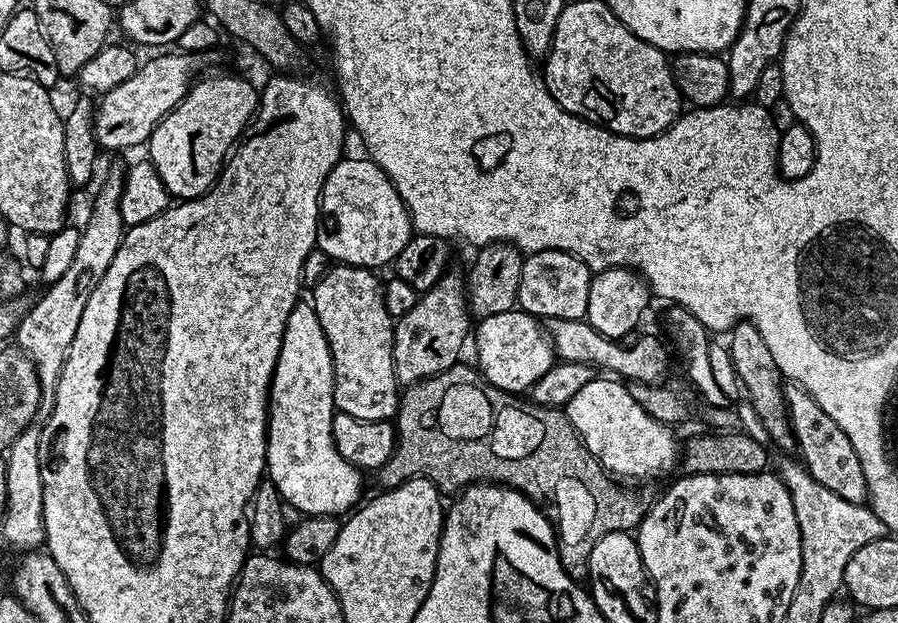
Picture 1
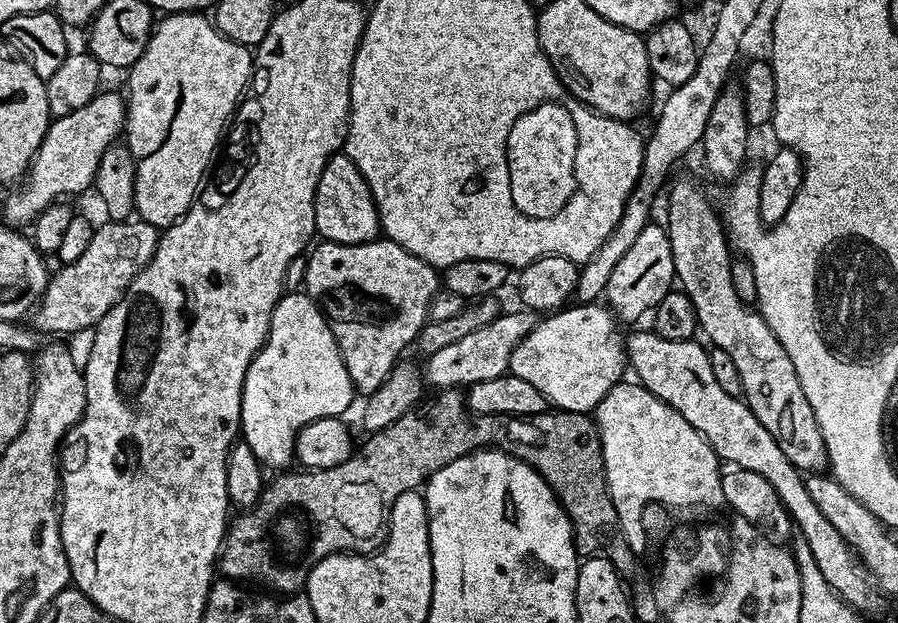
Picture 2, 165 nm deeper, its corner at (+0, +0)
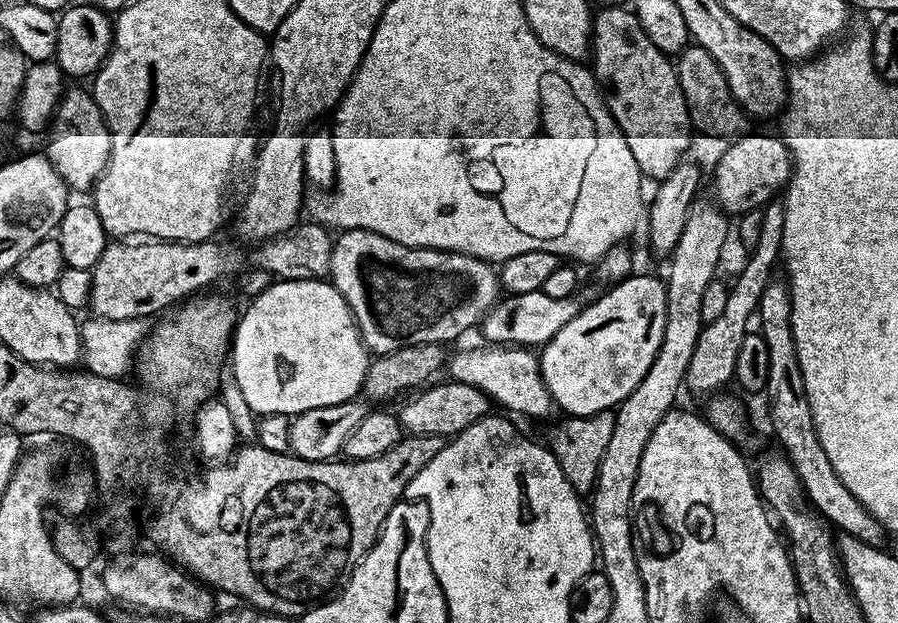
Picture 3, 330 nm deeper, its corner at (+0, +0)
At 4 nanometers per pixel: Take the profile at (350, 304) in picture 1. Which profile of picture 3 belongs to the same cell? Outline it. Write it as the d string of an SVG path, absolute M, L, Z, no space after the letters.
M349 228L335 237L328 276L338 294L346 298L360 339L372 354L393 352L415 344L444 344L456 340L463 332L471 328L473 331L502 296L500 277L489 261L461 252L402 246L382 234L361 228Z

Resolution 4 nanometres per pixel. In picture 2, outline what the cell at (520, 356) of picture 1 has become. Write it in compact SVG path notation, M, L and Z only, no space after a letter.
M603 303L568 306L545 315L512 355L511 375L526 378L542 390L549 405L562 412L591 413L615 384L625 379L626 344L616 329L618 320Z

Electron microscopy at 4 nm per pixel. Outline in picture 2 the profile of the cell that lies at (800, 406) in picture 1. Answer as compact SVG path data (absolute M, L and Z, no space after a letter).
M675 180L666 188L670 250L674 254L679 291L693 304L699 331L702 334L704 331L703 339L712 348L721 348L730 354L742 378L744 403L750 406L754 418L766 426L770 438L778 442L782 454L802 473L823 473L829 467L828 450L818 418L814 418L802 382L798 382L798 370L794 370L790 354L786 354L782 342L778 342L774 330L770 330L759 311L738 298L738 290L734 290L734 282L730 282L734 252L717 209L716 212L712 209L711 202L694 181Z

